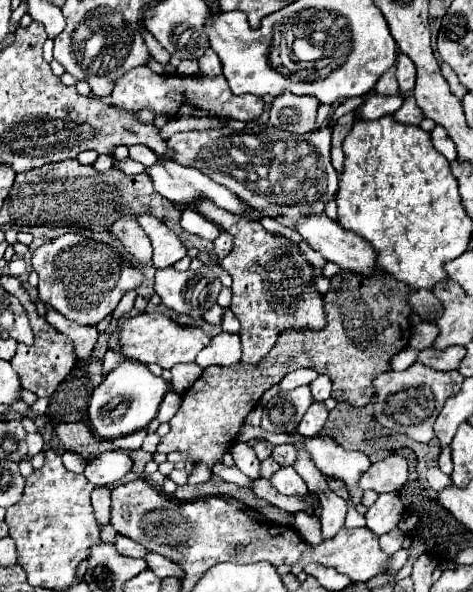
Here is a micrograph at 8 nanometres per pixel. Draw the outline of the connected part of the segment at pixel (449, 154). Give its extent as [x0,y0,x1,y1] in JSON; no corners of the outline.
[431,125,457,161]

